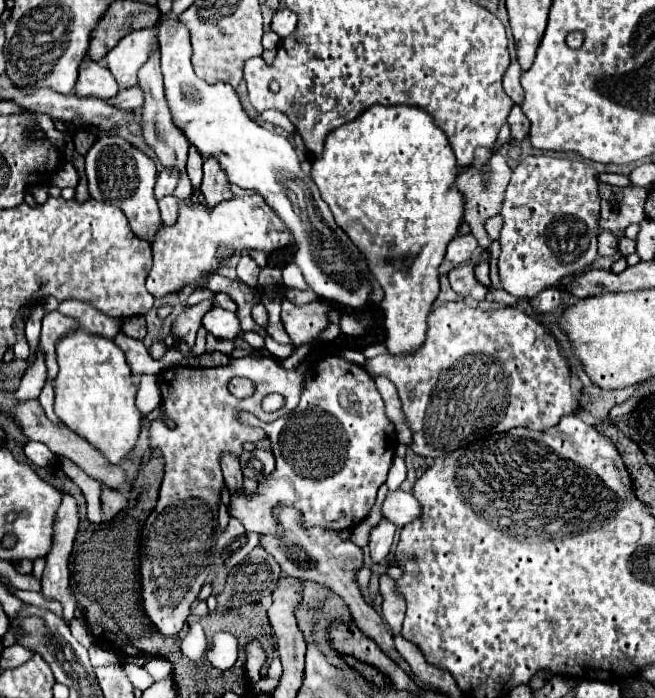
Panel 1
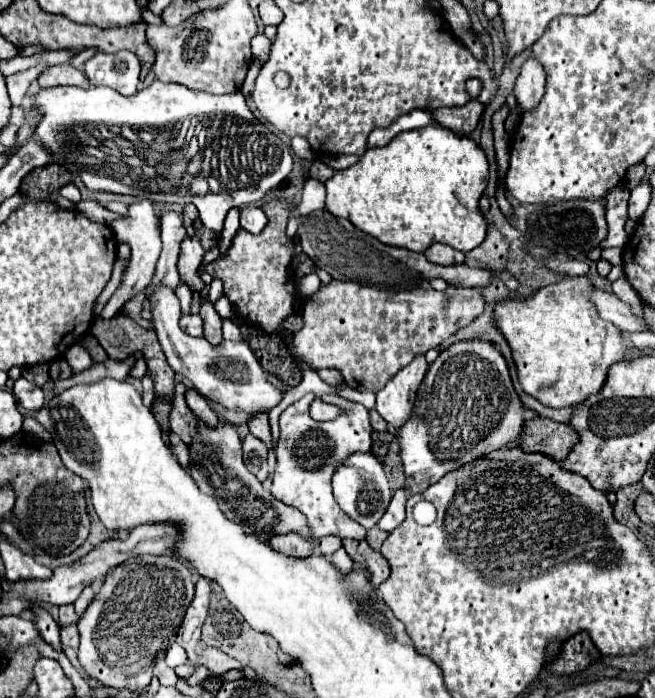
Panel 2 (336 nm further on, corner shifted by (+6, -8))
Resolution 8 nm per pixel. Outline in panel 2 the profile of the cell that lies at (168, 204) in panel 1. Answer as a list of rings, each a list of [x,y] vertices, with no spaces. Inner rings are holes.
[[[179,282],[179,286],[177,286],[177,298],[179,298],[179,302],[181,302],[181,310],[187,314],[189,312],[189,304],[191,304],[191,290],[189,290],[189,286],[187,284],[183,284],[183,282]]]

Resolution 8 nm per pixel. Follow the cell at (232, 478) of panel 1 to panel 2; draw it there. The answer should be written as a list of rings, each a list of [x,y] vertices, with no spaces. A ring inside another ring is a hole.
[[[177,382],[175,386],[175,398],[173,398],[173,414],[171,414],[171,432],[177,434],[187,446],[193,442],[193,436],[197,434],[197,418],[195,414],[187,408],[185,404],[185,384],[183,382]]]

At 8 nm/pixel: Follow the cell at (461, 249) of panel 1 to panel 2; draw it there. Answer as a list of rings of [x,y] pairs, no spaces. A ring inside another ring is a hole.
[[[433,244],[425,250],[425,256],[441,266],[449,266],[449,264],[461,264],[465,260],[465,254],[461,250],[451,248],[449,244]]]

